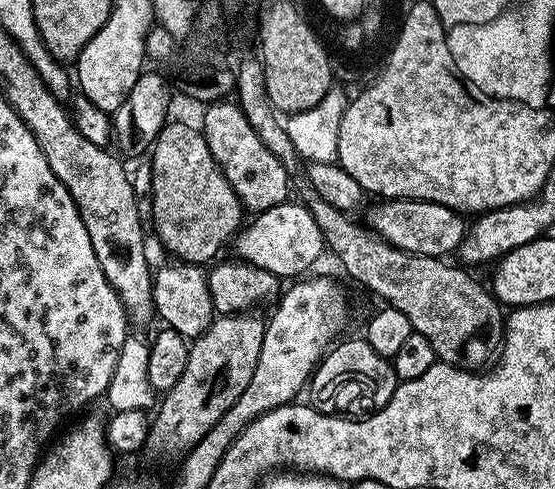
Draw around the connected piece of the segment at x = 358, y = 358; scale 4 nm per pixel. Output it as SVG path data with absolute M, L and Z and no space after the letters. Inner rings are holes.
M364 339L336 345L323 358L326 366L342 365L345 368L342 373L334 375L333 386L329 389L329 401L334 405L332 408L341 415L365 415L385 406L399 384L390 358L379 355L375 347L371 347Z

